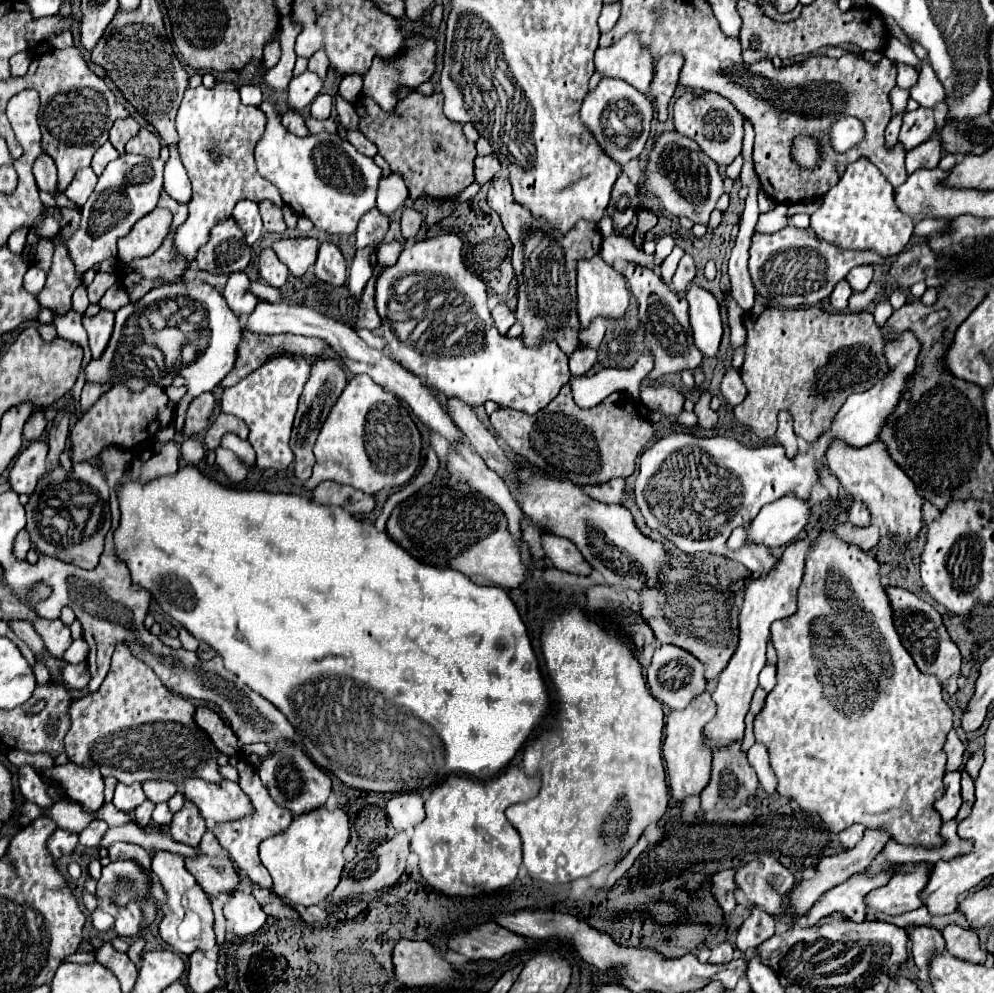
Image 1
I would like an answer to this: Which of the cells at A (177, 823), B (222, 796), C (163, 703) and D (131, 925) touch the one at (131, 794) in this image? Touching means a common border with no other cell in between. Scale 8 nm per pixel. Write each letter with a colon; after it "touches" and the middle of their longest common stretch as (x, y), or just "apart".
A: apart
B: apart
C: touches (130, 783)
D: apart

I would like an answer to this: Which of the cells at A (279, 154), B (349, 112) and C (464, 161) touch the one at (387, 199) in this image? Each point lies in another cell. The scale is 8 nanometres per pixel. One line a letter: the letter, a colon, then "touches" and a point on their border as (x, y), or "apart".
A: touches (377, 191)
B: apart
C: touches (403, 181)

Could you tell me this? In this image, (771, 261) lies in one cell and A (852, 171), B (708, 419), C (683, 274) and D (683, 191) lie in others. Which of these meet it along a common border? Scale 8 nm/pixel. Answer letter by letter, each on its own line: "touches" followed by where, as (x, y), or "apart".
A: touches (843, 249)
B: apart
C: apart
D: apart

